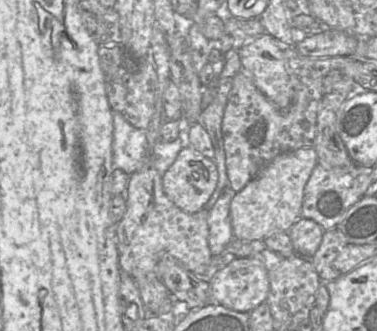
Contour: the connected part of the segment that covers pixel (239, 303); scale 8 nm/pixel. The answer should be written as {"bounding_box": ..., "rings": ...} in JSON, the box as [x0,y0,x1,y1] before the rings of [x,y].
{"bounding_box":[209,257,270,313],"rings":[[[253,257],[234,258],[209,283],[210,303],[246,313],[264,303],[270,290],[267,269]]]}

